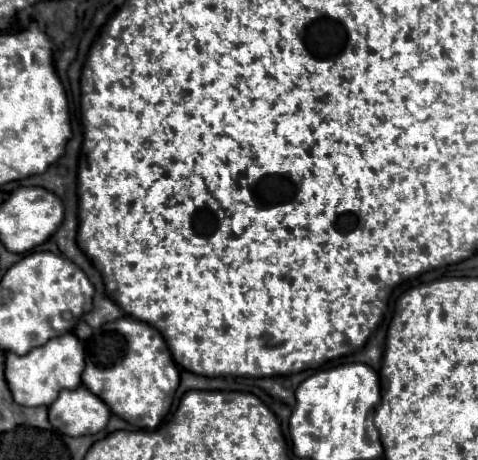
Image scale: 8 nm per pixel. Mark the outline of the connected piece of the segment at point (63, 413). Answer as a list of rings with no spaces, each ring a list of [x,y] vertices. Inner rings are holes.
[[[87,387],[61,391],[57,401],[49,407],[49,421],[65,435],[93,435],[109,421],[109,407],[97,399]]]

